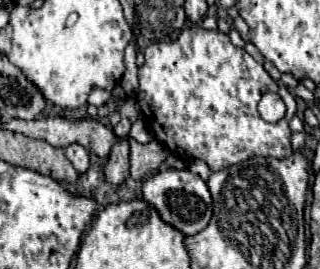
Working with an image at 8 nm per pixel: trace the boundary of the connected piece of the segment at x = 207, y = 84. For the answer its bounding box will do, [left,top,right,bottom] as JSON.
[137,25,297,171]

